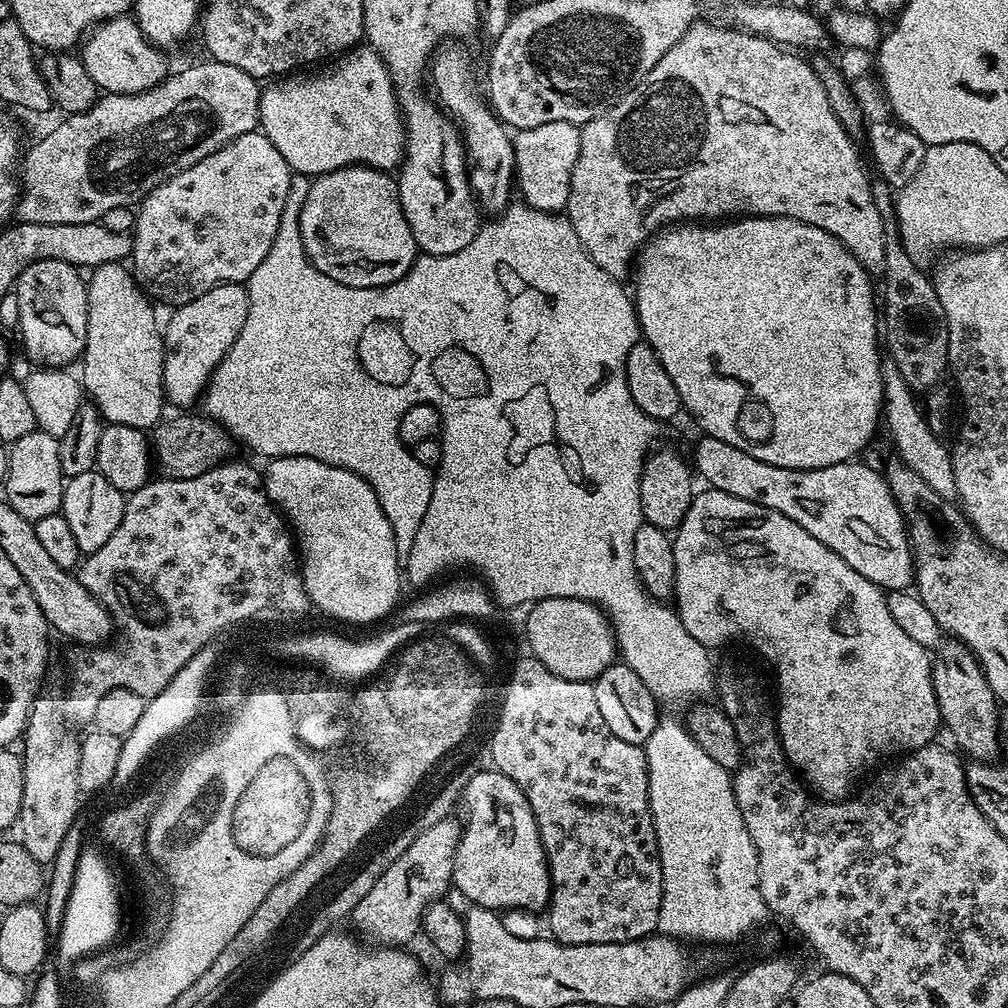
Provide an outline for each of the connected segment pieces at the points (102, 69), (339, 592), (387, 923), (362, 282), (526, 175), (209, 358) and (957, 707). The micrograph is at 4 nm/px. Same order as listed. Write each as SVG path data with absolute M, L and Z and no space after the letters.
M131 15L105 20L87 33L78 55L84 61L86 74L94 78L97 89L104 94L138 94L158 86L170 75L168 60L161 49L145 36Z
M278 456L267 461L268 469L263 469L264 489L273 504L286 517L291 531L294 533L295 543L298 545L298 563L304 573L304 585L308 591L308 599L313 605L316 604L328 616L333 616L336 620L345 620L348 624L372 624L375 620L380 620L392 607L397 607L396 599L400 596L400 580L402 584L402 562L396 553L396 539L394 530L390 526L390 518L382 510L378 498L374 494L372 487L358 474L354 474L345 468L330 466L326 462L318 462L314 458L305 456Z
M436 818L432 825L419 830L412 841L404 844L398 858L386 866L378 882L351 914L350 924L357 928L355 931L365 932L372 939L369 941L377 945L407 945L407 940L414 939L421 931L424 912L453 887L452 863L460 845L461 821Z
M352 164L348 168L339 168L333 172L327 172L321 176L315 177L308 185L308 193L306 198L300 204L300 237L302 238L302 246L304 252L308 256L312 267L322 270L322 274L326 278L334 278L334 282L338 282L342 286L354 286L355 288L380 288L384 284L393 284L398 282L412 268L415 262L418 249L414 242L414 234L410 234L410 226L404 217L404 211L400 205L400 195L396 189L396 180L393 179L387 171L370 168L366 164Z
M545 122L542 126L521 128L512 136L516 159L515 183L523 203L543 212L563 213L568 206L570 174L578 162L580 128L570 122Z
M243 283L219 284L206 294L194 298L194 302L186 302L175 309L168 324L163 325L164 333L164 399L169 405L177 404L177 409L184 410L187 404L192 404L203 397L209 380L216 372L216 368L224 361L224 356L231 348L237 347L236 339L242 334L242 326L246 326L246 318L250 310L248 289Z
M944 638L940 644L940 653L937 656L935 653L934 656L932 681L943 727L952 731L957 744L955 747L965 757L972 756L968 758L973 761L991 761L995 757L992 755L1000 748L1001 709L998 707L996 695L990 690L990 682L986 682L982 674L976 655L961 640Z

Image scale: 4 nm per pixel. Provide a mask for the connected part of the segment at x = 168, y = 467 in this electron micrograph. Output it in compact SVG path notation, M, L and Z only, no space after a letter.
M176 414L173 420L165 419L156 425L154 429L154 460L165 477L169 480L185 480L186 478L198 478L198 474L206 474L211 468L217 468L218 465L231 461L232 444L234 445L234 437L223 424L217 420L213 420L207 414L199 414L200 416L184 416L188 414Z

